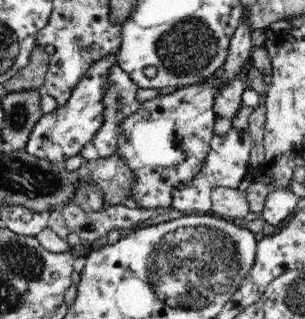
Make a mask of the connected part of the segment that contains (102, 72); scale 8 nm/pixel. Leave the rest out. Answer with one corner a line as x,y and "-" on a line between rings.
112,55
93,63
87,73
74,85
73,91
65,103
57,106
51,113
43,114
37,121
29,135
25,151
38,159
53,164
65,163
68,158
81,153
81,149
101,129
101,123
103,123
102,97
108,80
108,67
115,63
115,57

